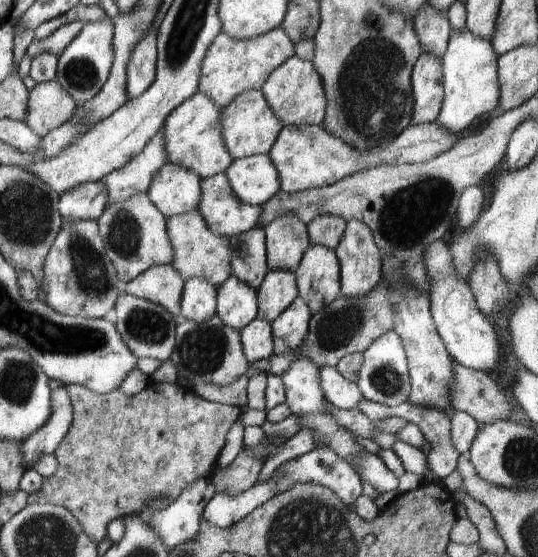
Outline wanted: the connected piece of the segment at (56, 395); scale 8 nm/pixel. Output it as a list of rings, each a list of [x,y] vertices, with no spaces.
[[[60,385],[51,391],[50,403],[52,411],[48,422],[22,442],[26,470],[32,468],[32,464],[41,455],[53,455],[57,445],[70,429],[73,420],[73,407],[66,385]]]

